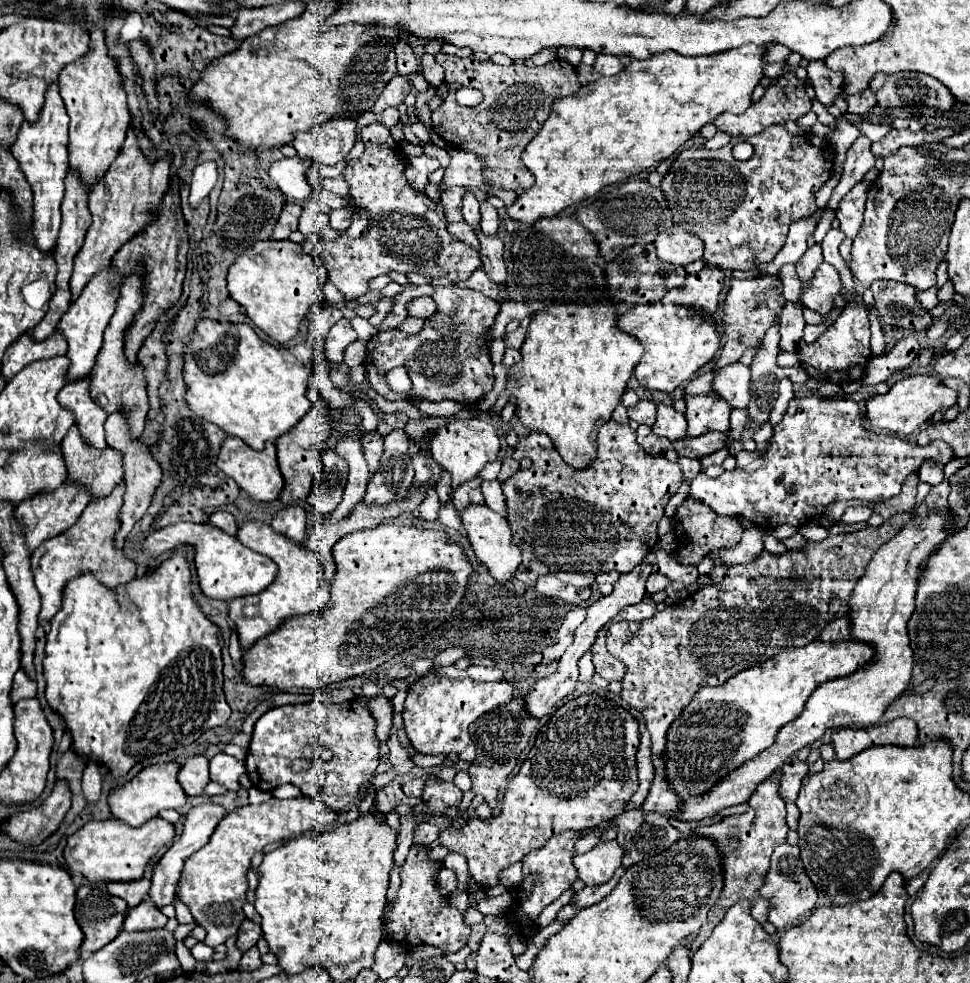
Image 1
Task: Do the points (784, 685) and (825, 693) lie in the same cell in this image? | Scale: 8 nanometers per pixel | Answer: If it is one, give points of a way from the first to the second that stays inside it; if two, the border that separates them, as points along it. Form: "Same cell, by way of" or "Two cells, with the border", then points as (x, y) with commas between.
Two cells, with the border (798, 716), (800, 716), (805, 708), (810, 694), (820, 684), (847, 676)

